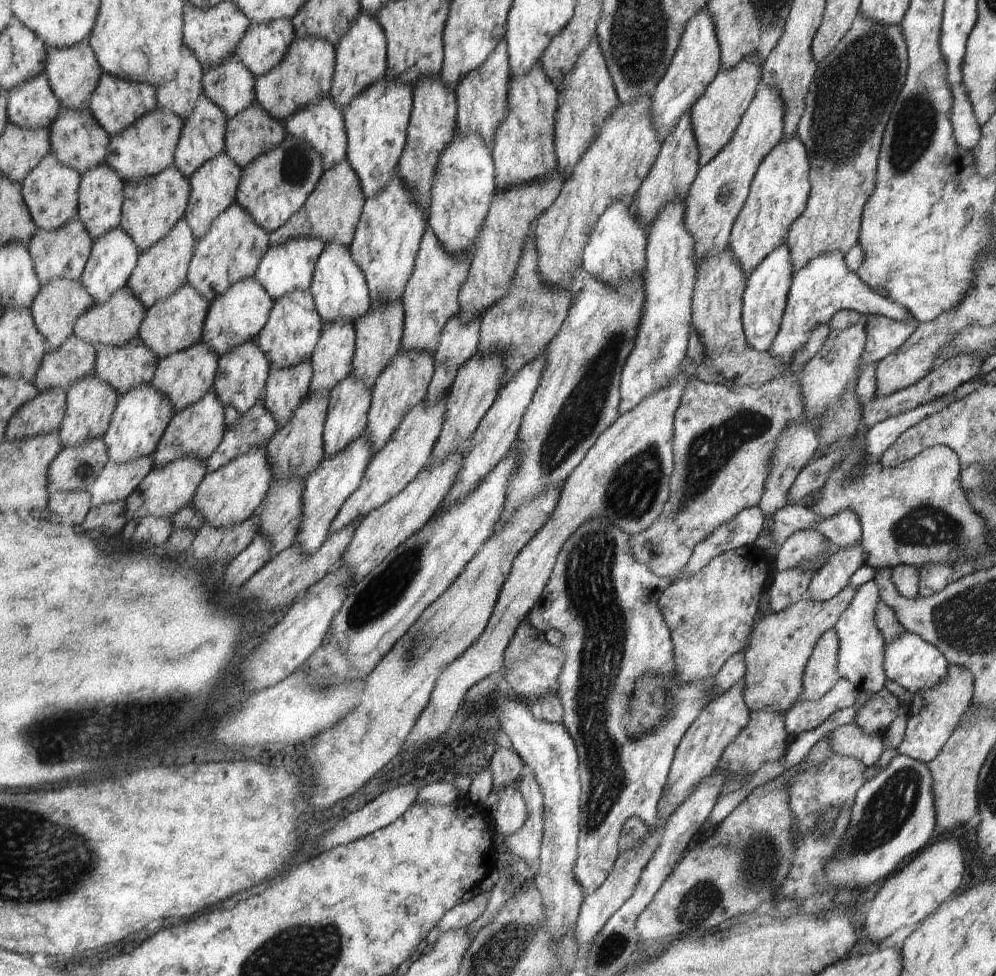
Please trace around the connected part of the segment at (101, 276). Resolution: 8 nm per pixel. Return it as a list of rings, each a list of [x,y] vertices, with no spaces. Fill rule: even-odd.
[[[115,228],[105,238],[94,242],[95,246],[91,253],[90,261],[87,263],[85,272],[79,280],[79,284],[94,298],[94,304],[103,304],[118,293],[119,290],[129,285],[131,276],[138,266],[142,251],[135,240],[127,233],[125,228]]]

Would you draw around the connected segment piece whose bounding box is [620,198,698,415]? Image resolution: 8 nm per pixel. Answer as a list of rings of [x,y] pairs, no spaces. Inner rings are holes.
[[[686,198],[670,201],[649,228],[647,267],[643,276],[646,281],[645,309],[639,335],[635,338],[635,349],[622,373],[620,385],[621,415],[631,413],[631,410],[639,406],[652,393],[670,385],[683,370],[687,348],[689,348],[689,334],[692,334],[691,308],[693,306],[694,285],[698,275],[698,268],[694,260],[694,236],[691,235],[686,226],[687,210]]]

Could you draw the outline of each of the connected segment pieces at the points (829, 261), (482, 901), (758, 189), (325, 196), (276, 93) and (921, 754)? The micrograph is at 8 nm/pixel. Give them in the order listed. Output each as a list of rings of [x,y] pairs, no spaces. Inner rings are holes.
[[[837,250],[828,251],[811,258],[792,275],[779,333],[767,353],[789,364],[790,357],[807,341],[807,334],[816,325],[827,325],[835,312],[843,309],[853,310],[859,315],[878,315],[899,323],[910,320],[910,313],[902,305],[877,295],[850,272],[845,267],[843,253]]]
[[[480,891],[475,898],[469,900],[465,904],[460,903],[455,909],[448,911],[439,925],[441,931],[448,932],[459,928],[469,927],[473,922],[476,922],[488,910],[491,894],[492,892]]]
[[[796,134],[782,139],[759,164],[749,197],[729,237],[729,249],[746,277],[783,241],[790,225],[805,209],[810,192],[809,172],[807,152]]]
[[[346,157],[341,163],[335,164],[333,168],[324,172],[319,185],[303,209],[284,226],[270,234],[270,245],[271,247],[281,245],[289,238],[318,237],[326,244],[338,241],[349,247],[357,234],[358,223],[365,210],[366,200],[361,180]]]
[[[297,36],[283,61],[257,78],[258,102],[271,117],[285,124],[300,109],[322,101],[332,90],[337,65],[336,46],[320,37]]]
[[[948,664],[947,677],[935,687],[920,690],[911,696],[907,709],[907,727],[897,752],[918,762],[927,763],[939,755],[946,739],[954,732],[963,712],[970,706],[972,698],[972,677],[962,667]]]

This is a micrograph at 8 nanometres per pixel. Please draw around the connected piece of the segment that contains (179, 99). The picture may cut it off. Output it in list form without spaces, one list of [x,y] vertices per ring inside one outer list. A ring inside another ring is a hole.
[[[185,46],[182,64],[174,78],[156,88],[158,107],[187,119],[204,92],[204,72],[195,52]]]

